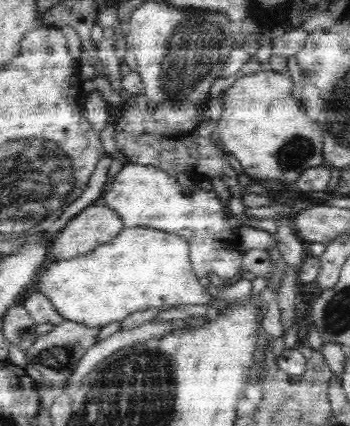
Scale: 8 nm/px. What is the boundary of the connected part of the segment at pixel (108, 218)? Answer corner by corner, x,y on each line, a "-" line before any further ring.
108,205
87,206
54,236
50,259
60,262
83,257
112,242
123,227
121,217

